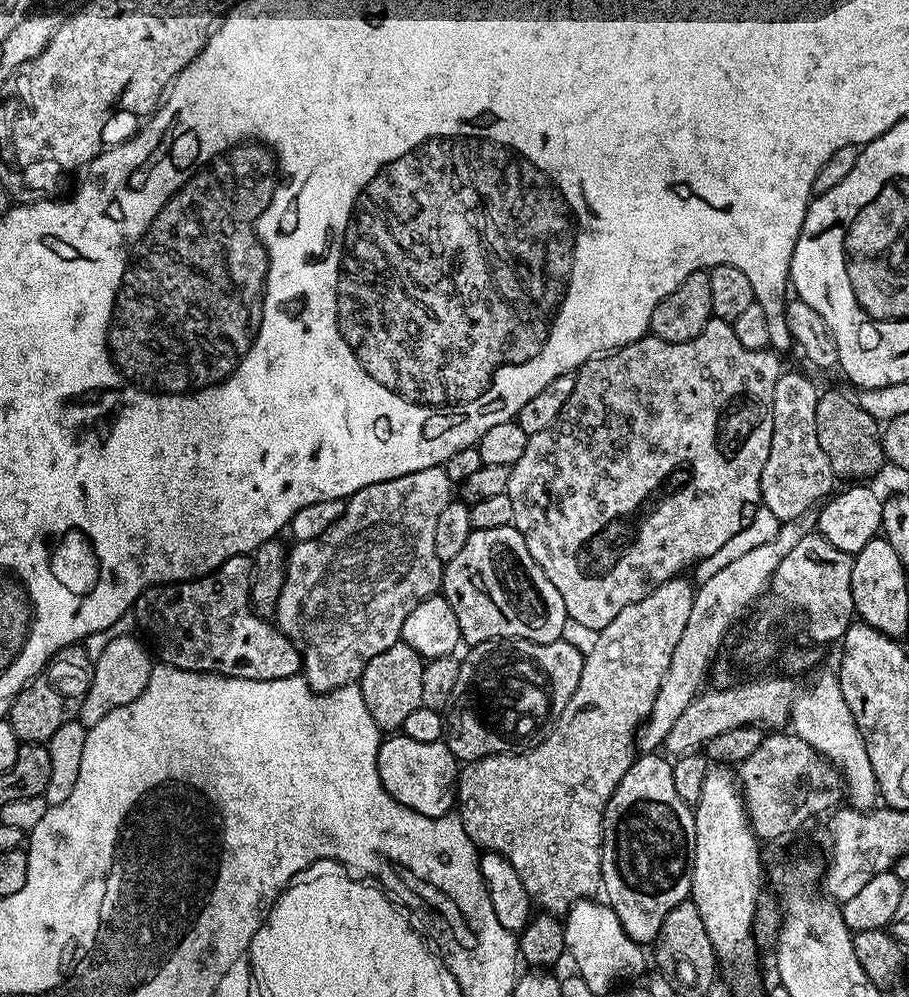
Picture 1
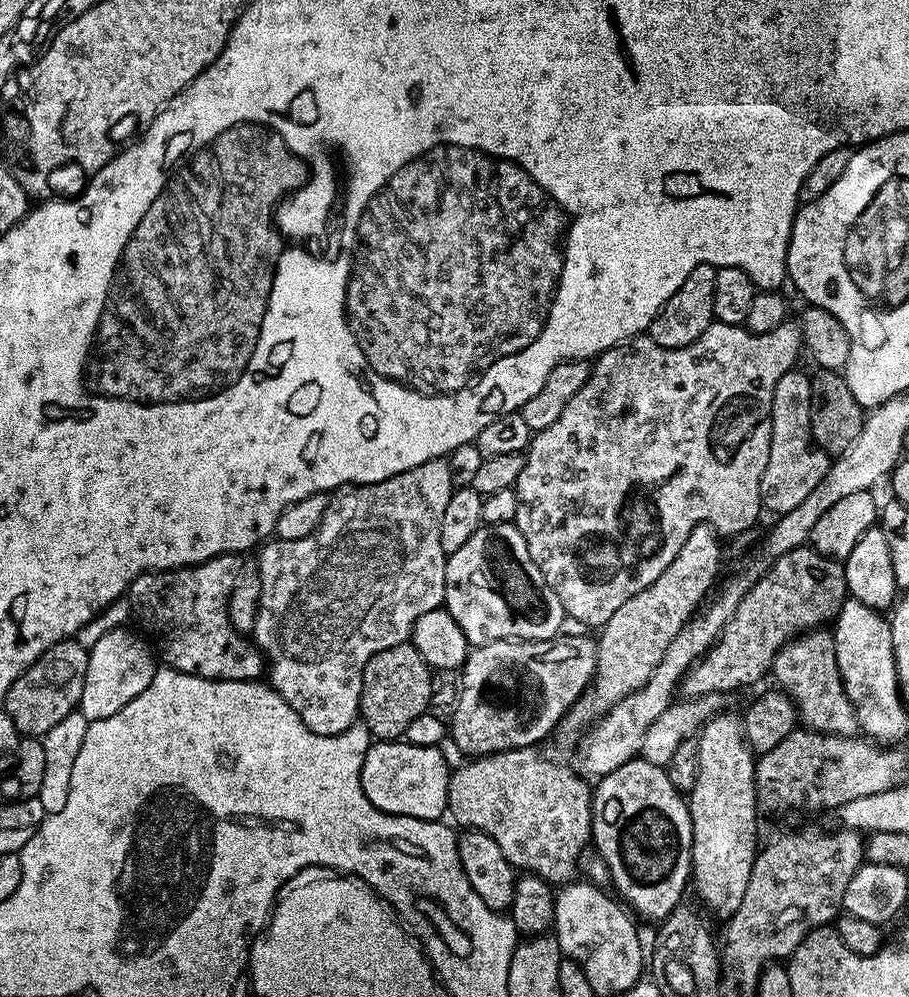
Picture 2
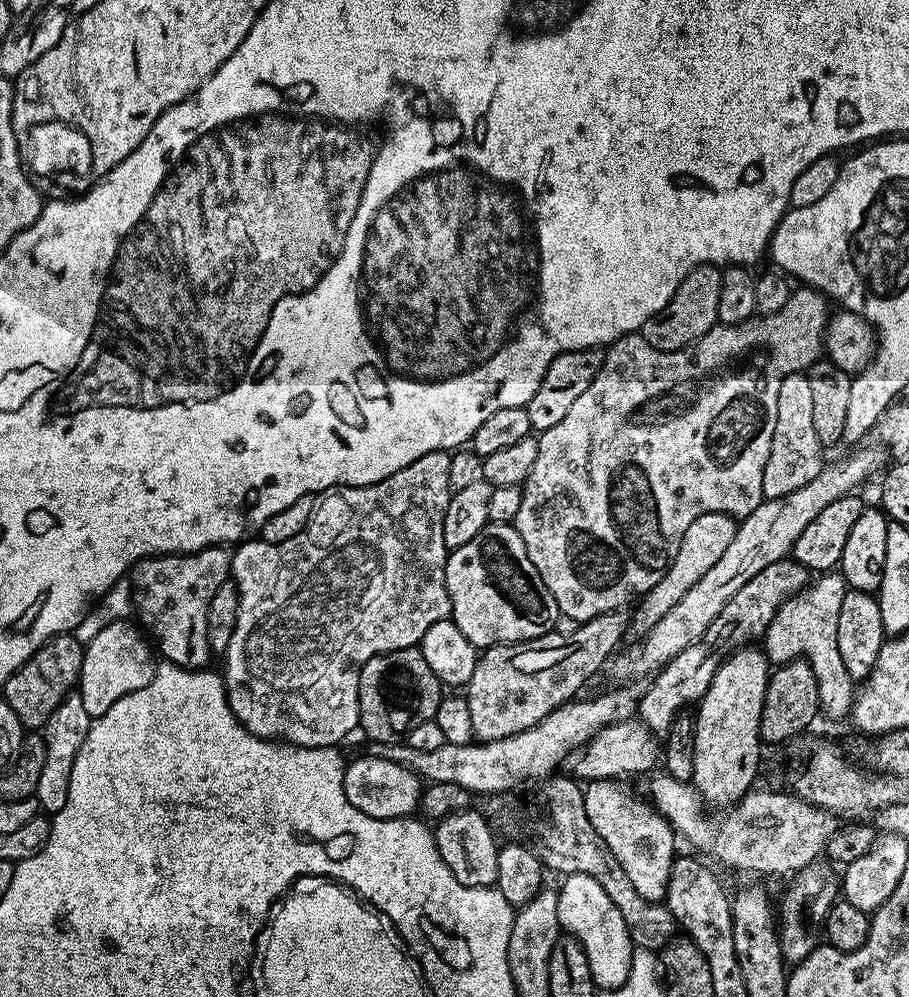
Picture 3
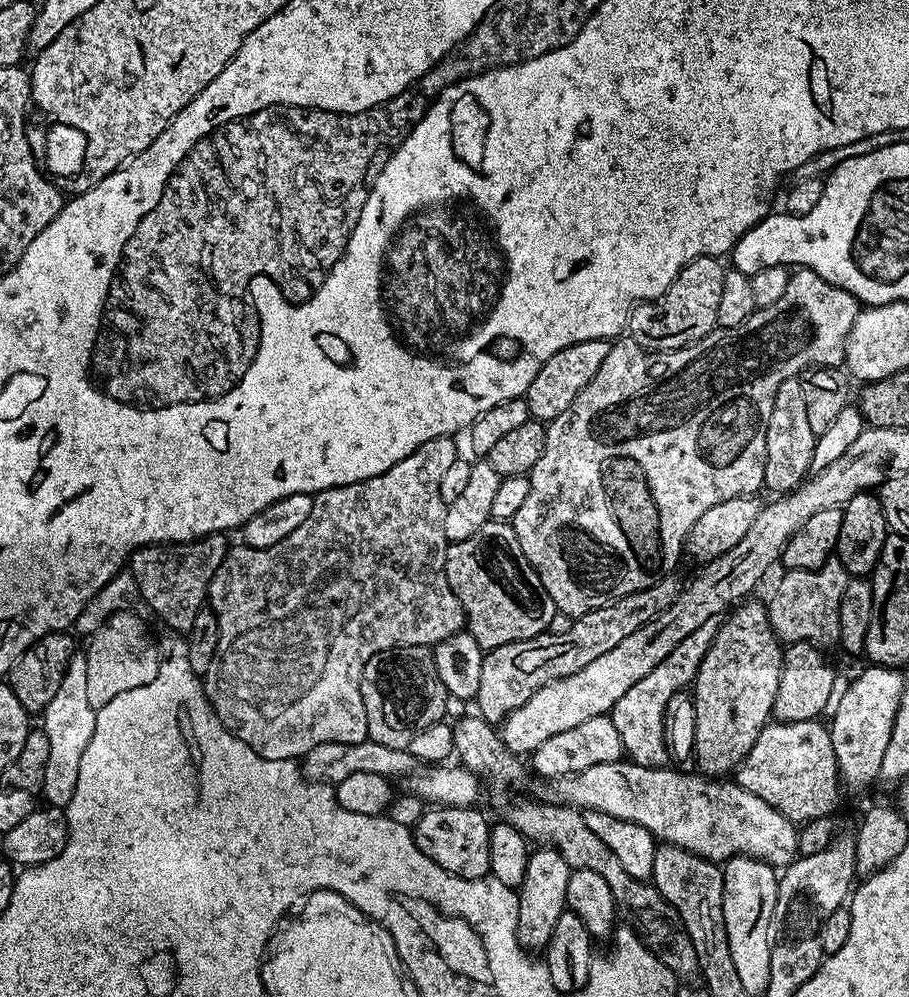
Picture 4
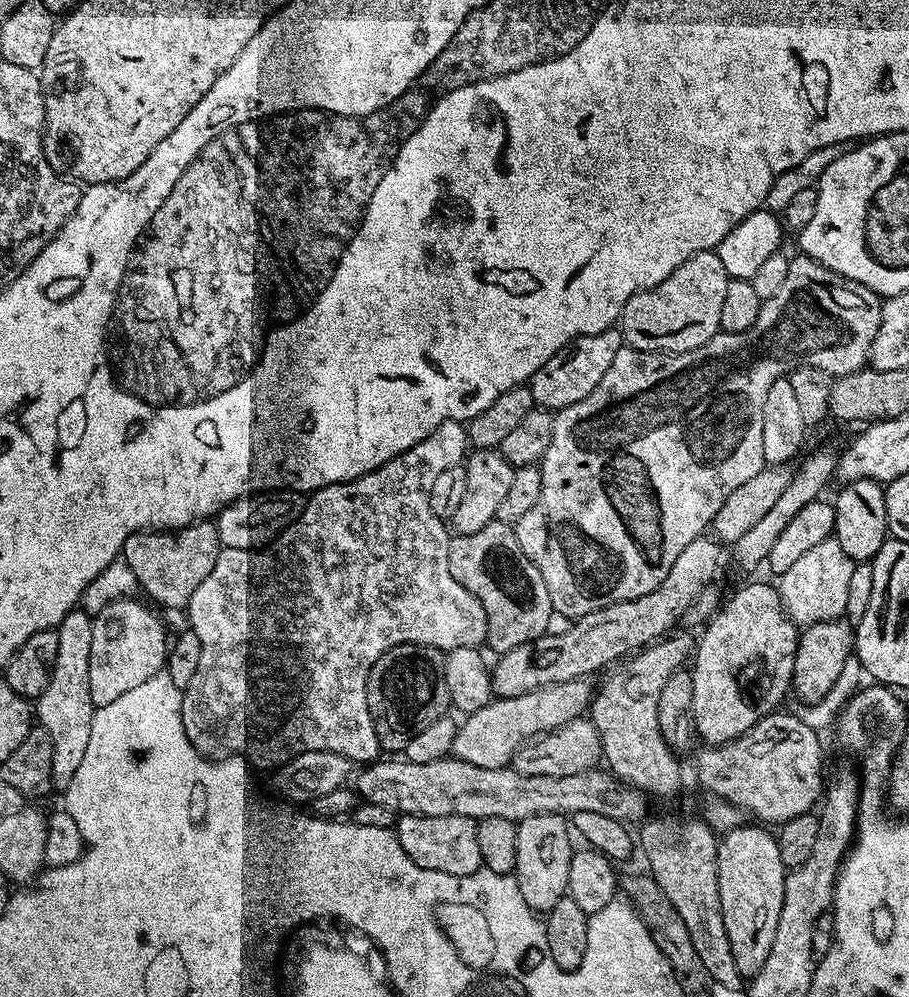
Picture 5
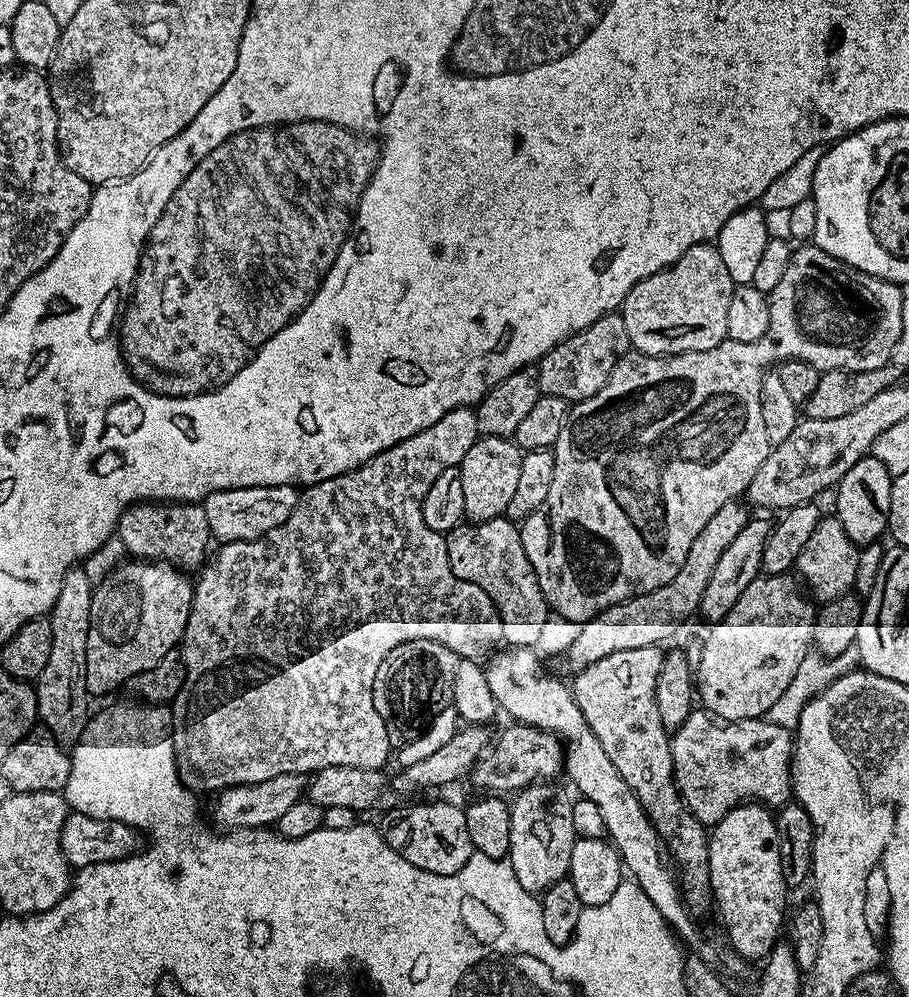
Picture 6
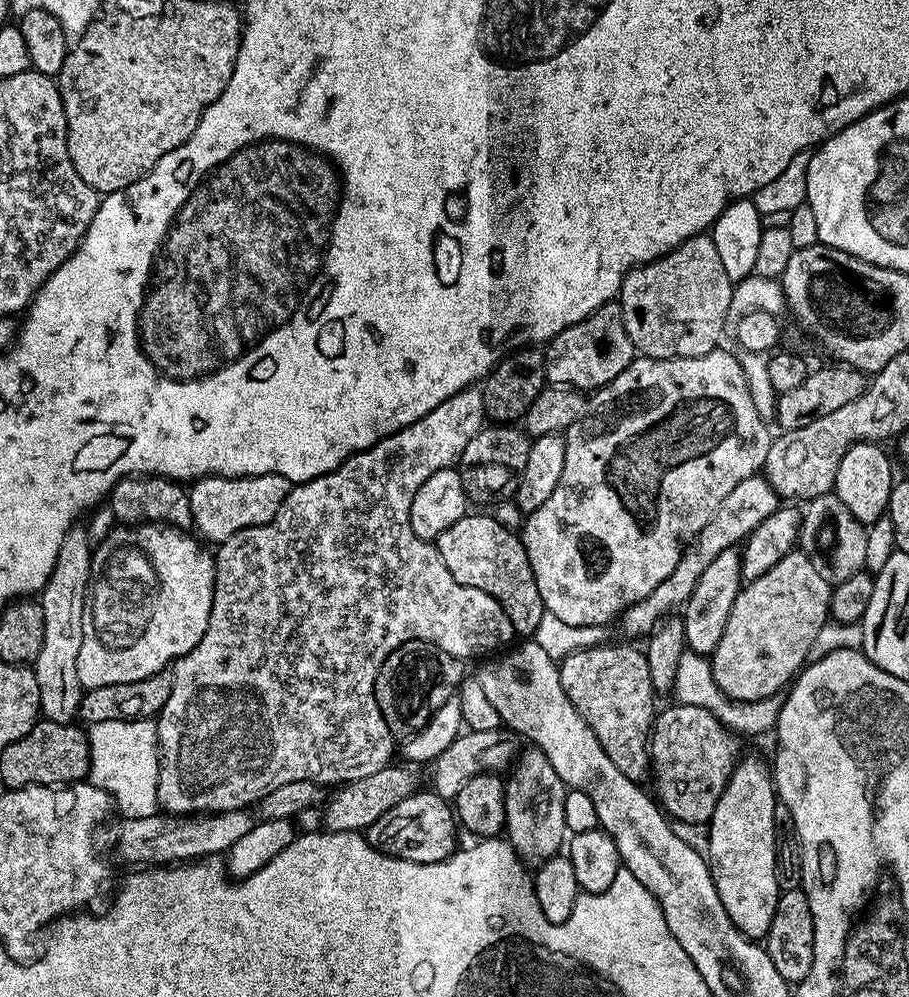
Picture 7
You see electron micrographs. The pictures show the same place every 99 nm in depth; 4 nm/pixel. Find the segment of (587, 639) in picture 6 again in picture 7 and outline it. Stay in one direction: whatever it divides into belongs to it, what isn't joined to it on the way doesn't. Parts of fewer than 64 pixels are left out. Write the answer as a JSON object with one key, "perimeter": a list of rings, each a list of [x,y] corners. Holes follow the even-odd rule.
{"perimeter":[[[757,474],[746,478],[746,482],[738,482],[738,486],[726,494],[726,499],[719,504],[718,510],[714,510],[710,522],[702,526],[699,534],[685,548],[674,574],[670,574],[666,582],[658,582],[658,586],[654,586],[654,590],[650,590],[642,602],[634,602],[634,606],[630,606],[619,617],[621,630],[628,636],[650,637],[665,617],[683,609],[690,594],[694,594],[694,586],[698,586],[698,578],[702,578],[702,573],[709,568],[710,562],[714,562],[722,550],[736,548],[747,540],[749,534],[762,522],[766,522],[766,518],[770,518],[770,514],[774,514],[781,504],[781,497],[777,496],[763,475]]]}

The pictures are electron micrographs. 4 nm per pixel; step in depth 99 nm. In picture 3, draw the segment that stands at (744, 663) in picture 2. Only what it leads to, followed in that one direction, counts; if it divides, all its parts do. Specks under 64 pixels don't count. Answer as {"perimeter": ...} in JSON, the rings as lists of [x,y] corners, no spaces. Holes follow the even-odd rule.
{"perimeter":[[[785,558],[766,566],[710,622],[706,634],[695,640],[686,650],[682,650],[669,664],[665,664],[658,672],[651,677],[652,685],[643,689],[638,705],[638,719],[651,730],[653,736],[664,738],[670,732],[676,716],[685,711],[686,704],[695,705],[706,694],[718,666],[723,662],[724,657],[735,652],[737,648],[747,645],[749,642],[756,642],[763,637],[768,624],[774,618],[774,614],[791,596],[801,592],[810,583],[810,573],[791,558]]]}

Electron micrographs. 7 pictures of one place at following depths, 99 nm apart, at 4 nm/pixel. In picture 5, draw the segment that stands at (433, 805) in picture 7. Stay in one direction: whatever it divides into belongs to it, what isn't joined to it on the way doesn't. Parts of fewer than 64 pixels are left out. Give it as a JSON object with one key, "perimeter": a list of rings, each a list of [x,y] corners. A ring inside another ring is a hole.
{"perimeter":[[[401,815],[394,833],[407,856],[423,869],[466,877],[476,871],[476,822],[462,815],[405,816]]]}

